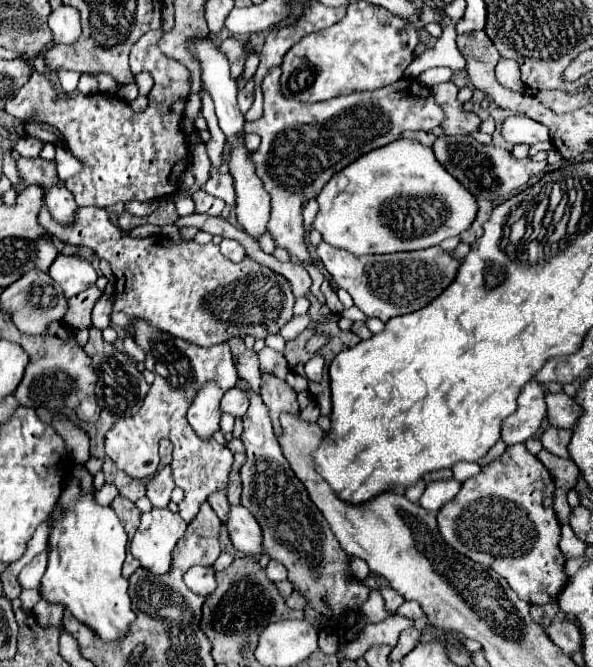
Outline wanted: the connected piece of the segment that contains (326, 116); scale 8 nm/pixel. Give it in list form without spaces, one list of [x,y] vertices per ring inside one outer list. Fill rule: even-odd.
[[[280,68],[270,70],[270,74],[262,82],[264,92],[264,114],[256,122],[246,122],[246,132],[260,134],[262,142],[258,150],[250,154],[254,158],[254,166],[258,170],[258,178],[262,178],[262,184],[266,186],[266,192],[270,194],[270,222],[268,222],[268,234],[276,240],[278,248],[286,248],[290,254],[290,260],[300,266],[310,266],[314,260],[308,254],[306,242],[304,242],[304,226],[302,226],[302,210],[310,198],[316,198],[320,190],[328,184],[328,180],[344,170],[348,164],[358,160],[360,156],[368,154],[370,150],[376,150],[380,146],[386,146],[404,130],[432,130],[440,126],[444,114],[440,106],[434,102],[432,90],[424,86],[418,78],[402,78],[390,86],[378,88],[374,92],[354,92],[338,98],[330,98],[326,102],[296,102],[294,98],[286,98],[280,90]]]

